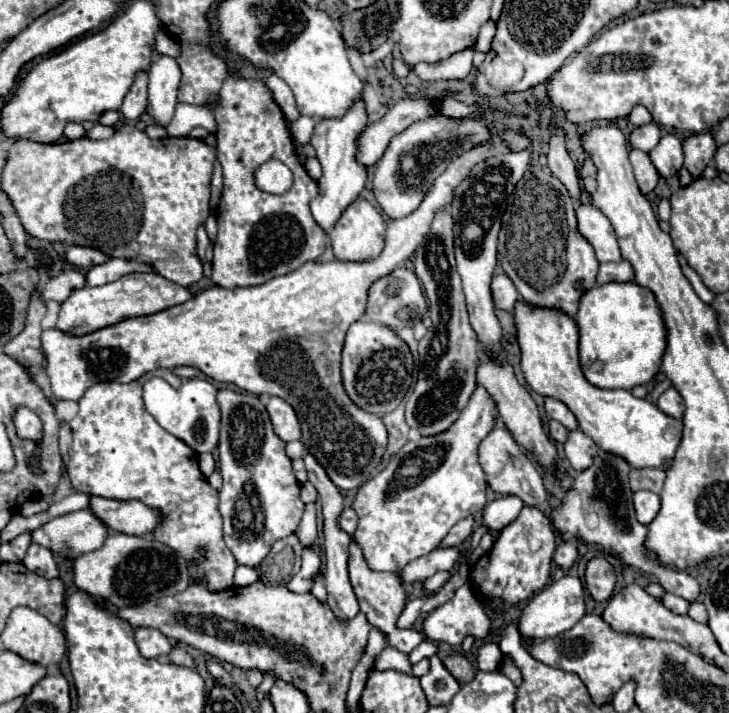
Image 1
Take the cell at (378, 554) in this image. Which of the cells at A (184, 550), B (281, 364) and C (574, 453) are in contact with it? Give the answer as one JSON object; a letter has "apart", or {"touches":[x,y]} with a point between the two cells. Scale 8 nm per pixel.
{"A":"apart","B":{"touches":[369,478]},"C":"apart"}

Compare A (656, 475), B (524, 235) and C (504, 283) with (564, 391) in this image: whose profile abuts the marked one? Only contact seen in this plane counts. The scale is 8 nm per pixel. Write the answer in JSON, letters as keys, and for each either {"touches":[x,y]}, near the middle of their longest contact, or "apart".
{"A":{"touches":[649,466]},"B":{"touches":[547,306]},"C":{"touches":[514,304]}}

